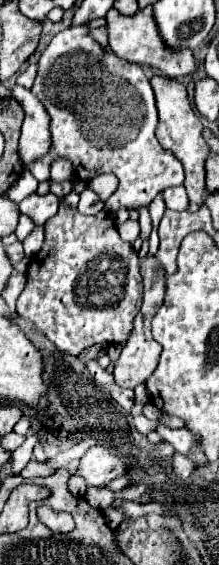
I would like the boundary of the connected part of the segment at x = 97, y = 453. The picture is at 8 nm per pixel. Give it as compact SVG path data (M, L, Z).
M94 446L82 456L76 474L82 476L90 486L106 486L128 470L130 466L112 454L106 446Z

